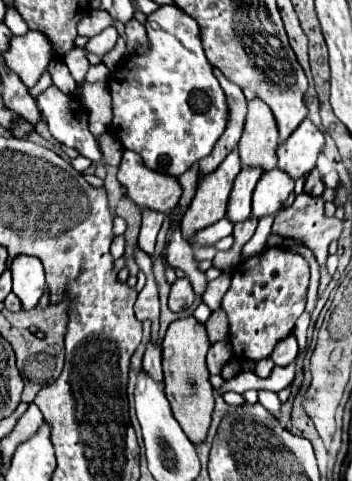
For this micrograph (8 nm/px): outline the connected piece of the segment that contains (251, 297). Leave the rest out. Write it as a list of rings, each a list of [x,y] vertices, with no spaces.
[[[282,246],[266,248],[236,266],[222,308],[230,320],[230,342],[238,360],[256,362],[270,358],[274,346],[292,334],[298,316],[304,312],[308,280],[310,266],[306,258],[284,250]]]

